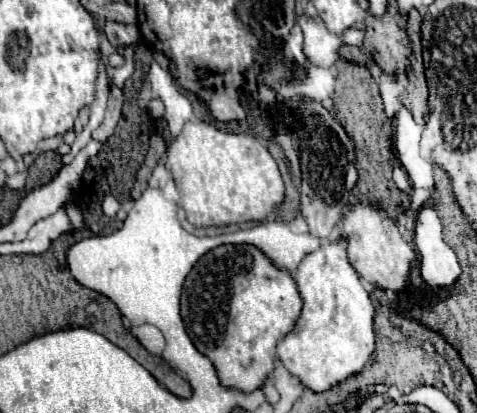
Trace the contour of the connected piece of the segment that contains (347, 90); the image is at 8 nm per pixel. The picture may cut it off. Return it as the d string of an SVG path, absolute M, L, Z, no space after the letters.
M339 58L335 66L337 66L337 84L335 84L335 96L333 96L335 118L339 120L339 124L345 128L345 132L355 144L355 166L359 172L353 194L359 200L369 200L371 204L385 208L385 212L389 212L389 216L393 216L395 220L409 206L409 196L401 192L391 180L391 168L393 168L391 166L393 152L389 142L391 126L383 112L379 86L367 66L361 66L343 58Z

